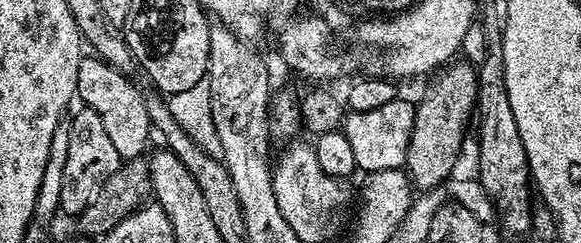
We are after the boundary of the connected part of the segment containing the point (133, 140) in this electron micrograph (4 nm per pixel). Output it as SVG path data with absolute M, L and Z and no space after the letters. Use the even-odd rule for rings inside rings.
M95 56L81 57L78 64L76 94L84 101L81 103L87 109L98 112L102 125L106 128L106 136L110 136L114 149L122 160L141 157L145 153L143 150L149 149L148 134L153 133L152 121L146 112L145 93L128 77L125 71L115 70Z

